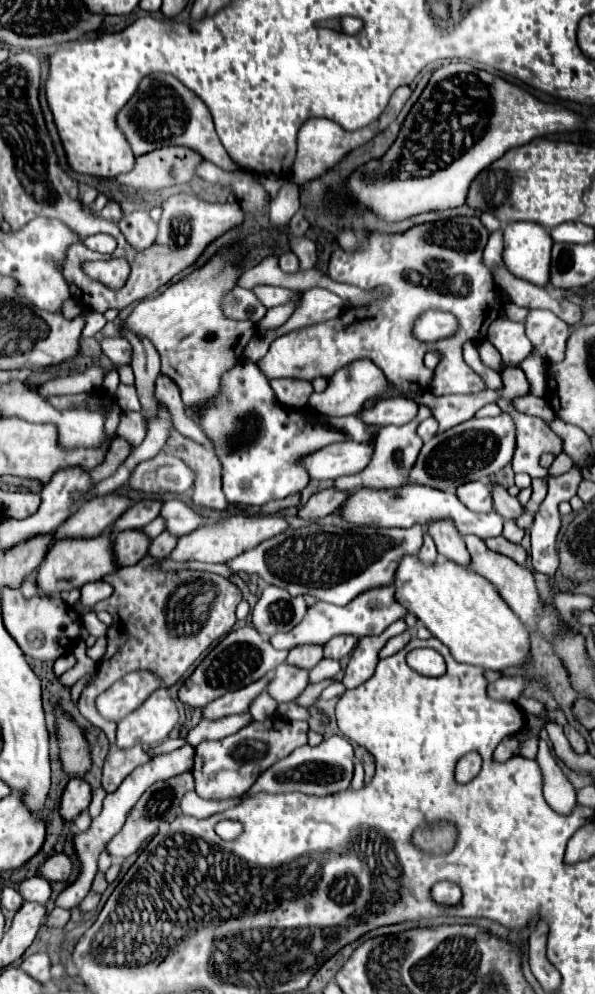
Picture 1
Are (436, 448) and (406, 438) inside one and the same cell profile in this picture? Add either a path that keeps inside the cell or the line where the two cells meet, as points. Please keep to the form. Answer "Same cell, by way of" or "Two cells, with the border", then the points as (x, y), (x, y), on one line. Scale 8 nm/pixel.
Two cells, with the border (413, 483), (410, 480), (410, 474), (412, 468), (414, 468), (414, 466), (416, 465), (417, 459), (419, 458), (422, 446), (424, 445), (425, 441)

